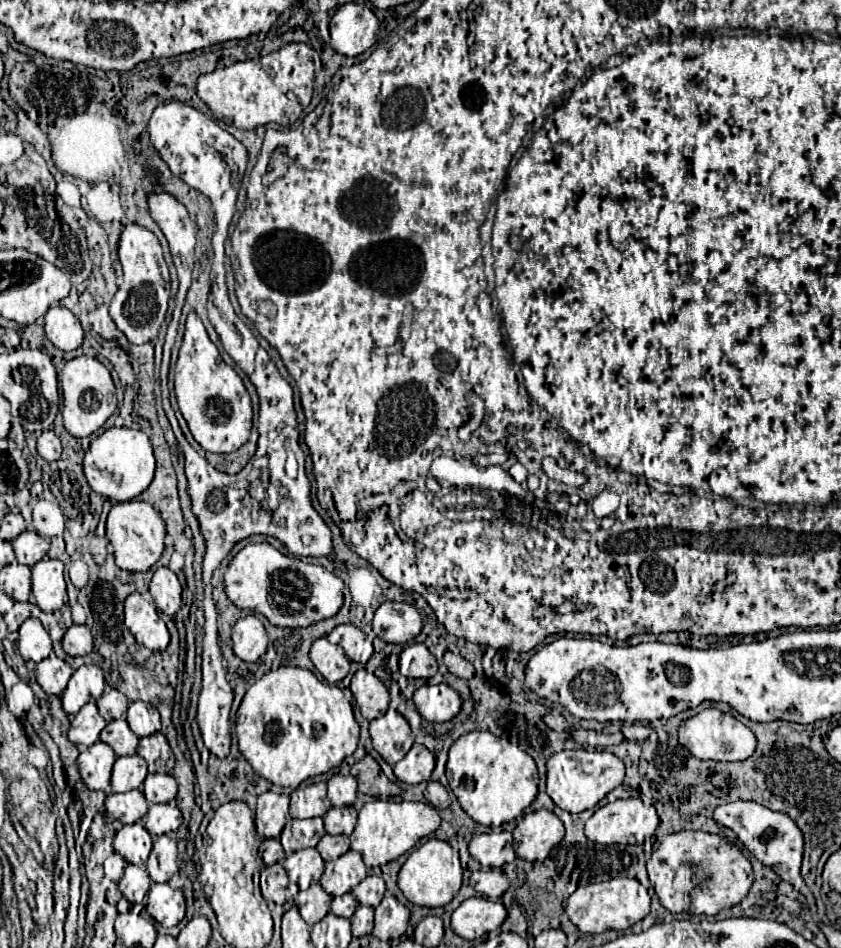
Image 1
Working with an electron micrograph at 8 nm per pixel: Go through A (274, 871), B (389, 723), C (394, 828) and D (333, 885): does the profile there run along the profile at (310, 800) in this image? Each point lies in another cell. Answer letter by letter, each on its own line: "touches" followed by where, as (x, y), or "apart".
A: apart
B: apart
C: apart
D: apart

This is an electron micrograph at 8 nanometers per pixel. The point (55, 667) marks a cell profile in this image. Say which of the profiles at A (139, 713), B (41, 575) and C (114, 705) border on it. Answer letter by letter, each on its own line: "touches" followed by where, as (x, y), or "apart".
A: apart
B: apart
C: apart

